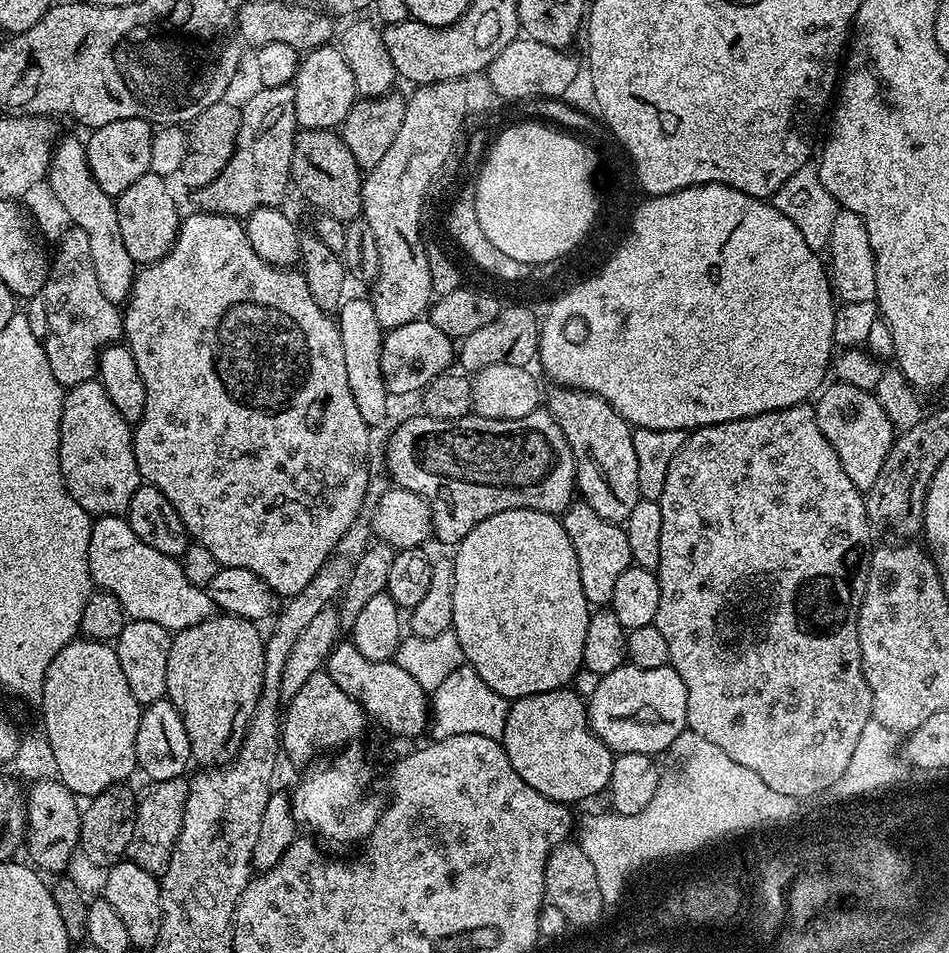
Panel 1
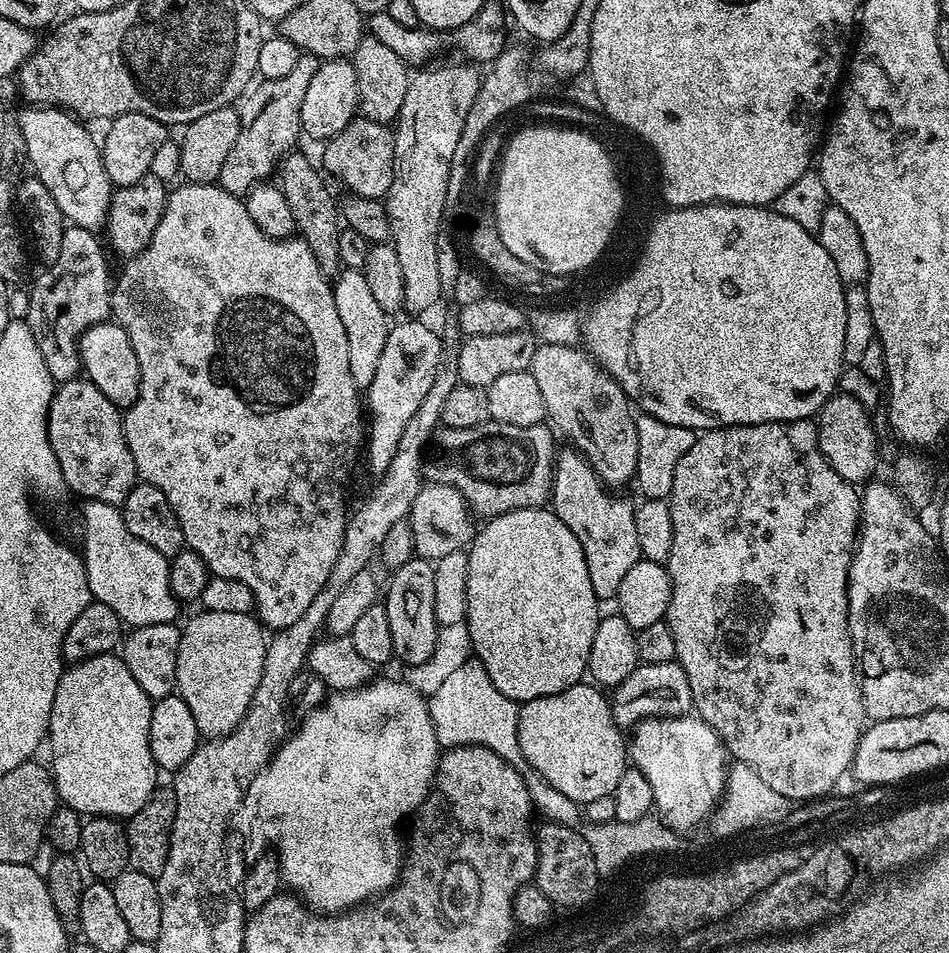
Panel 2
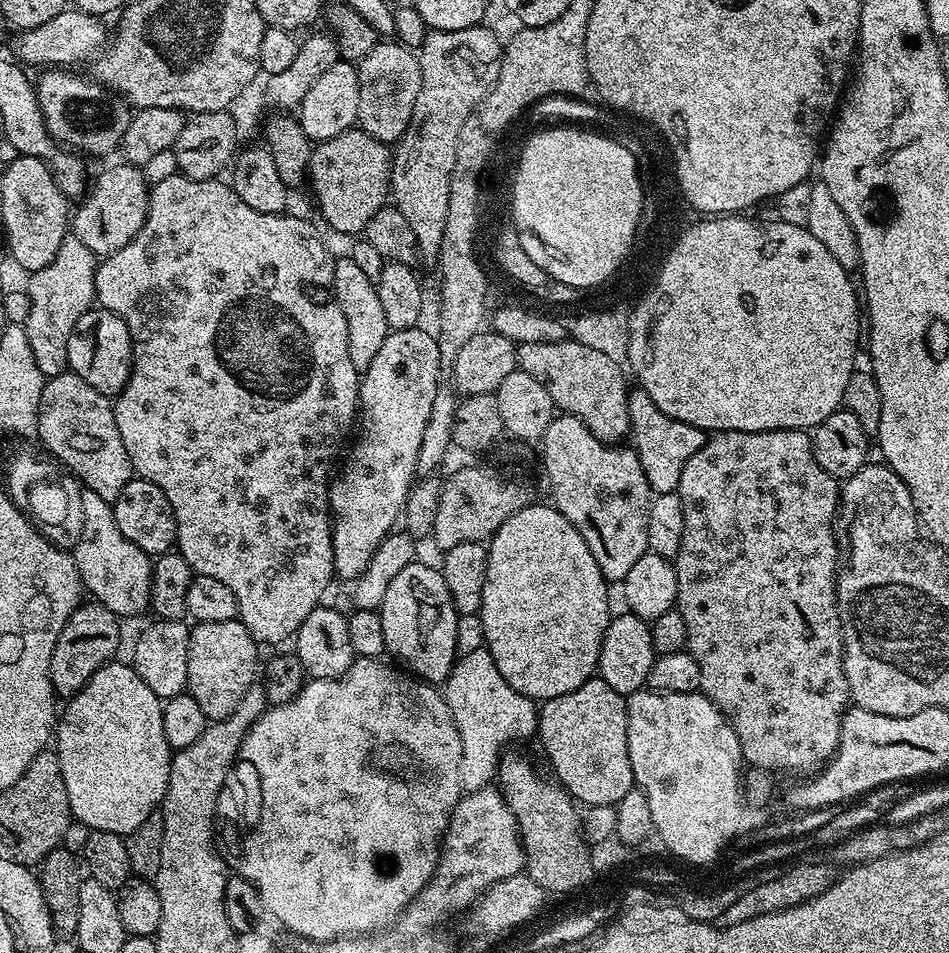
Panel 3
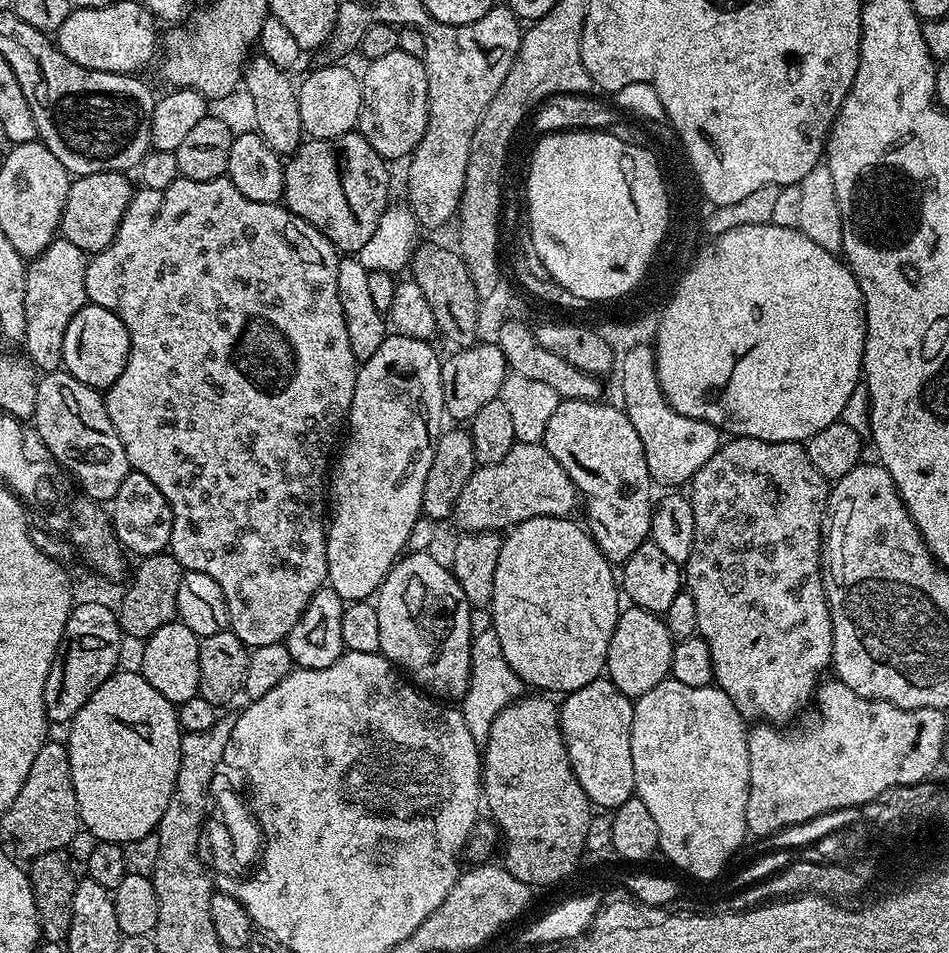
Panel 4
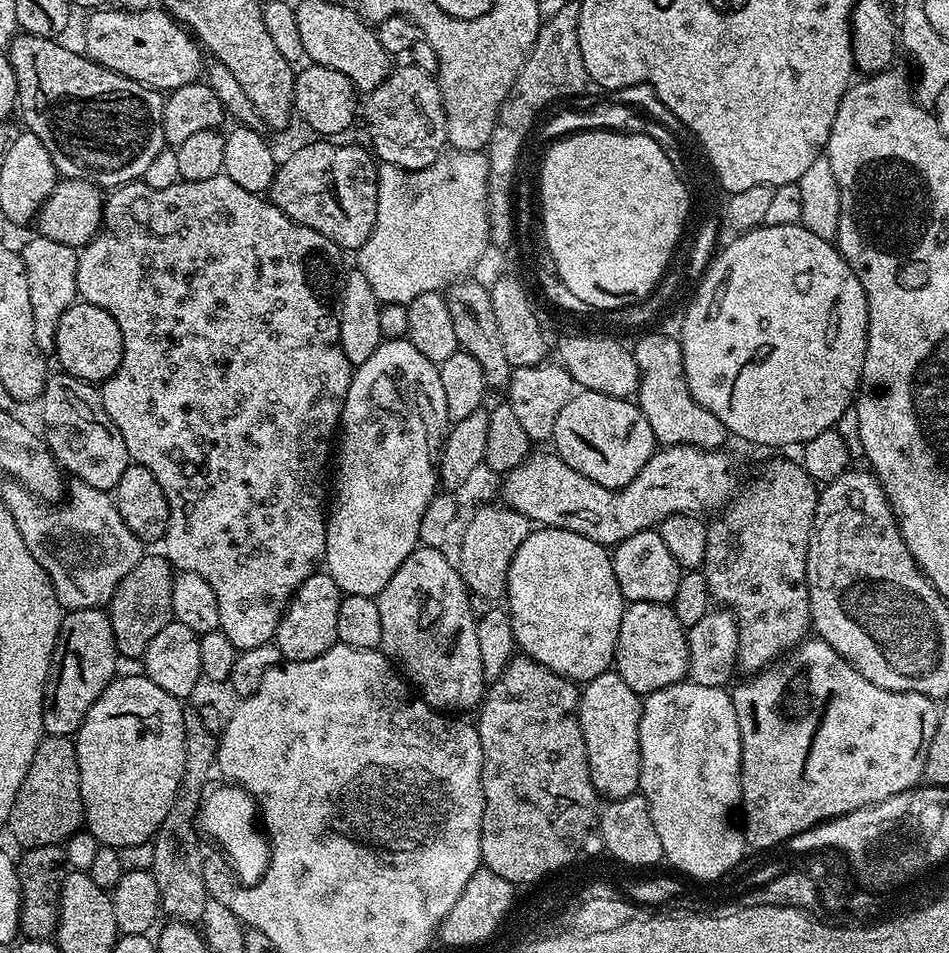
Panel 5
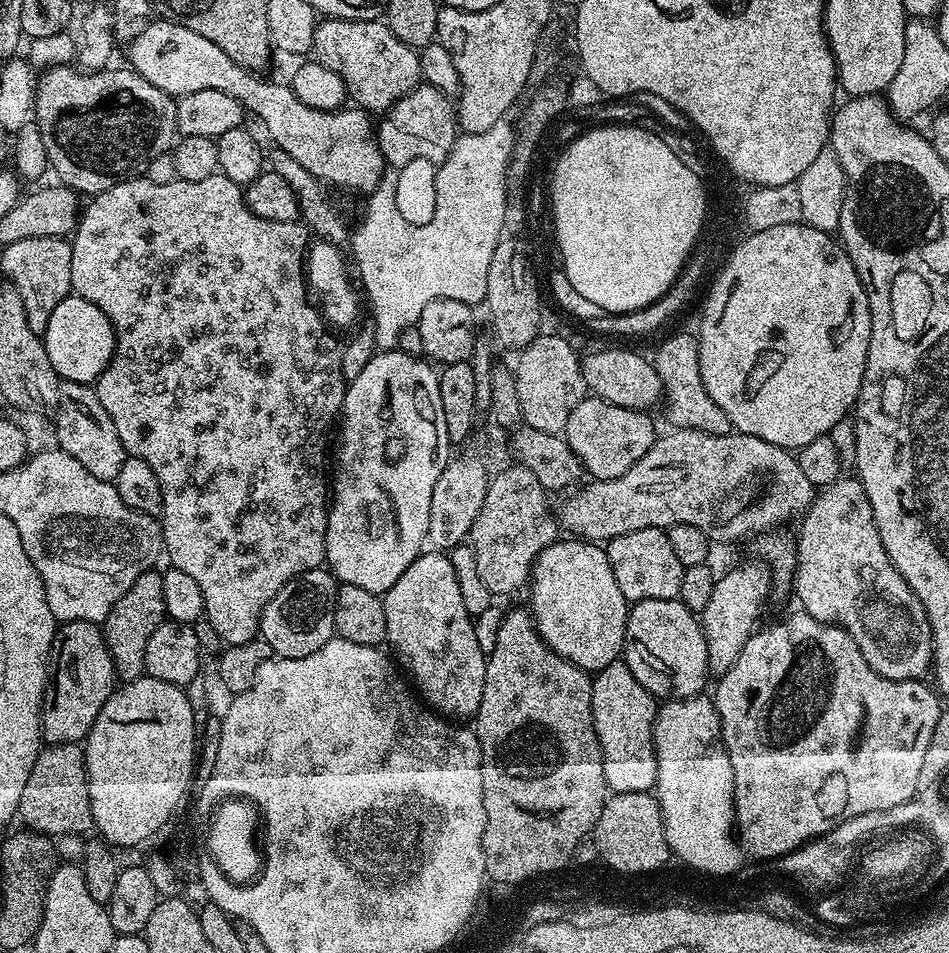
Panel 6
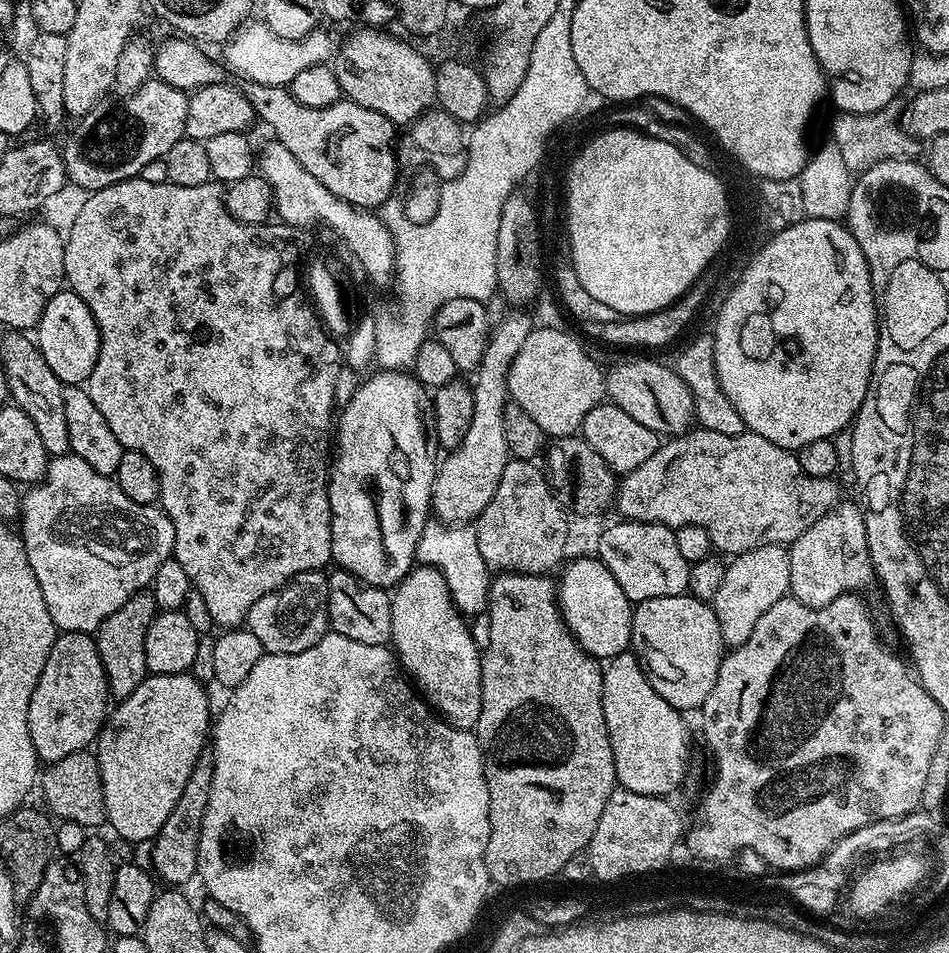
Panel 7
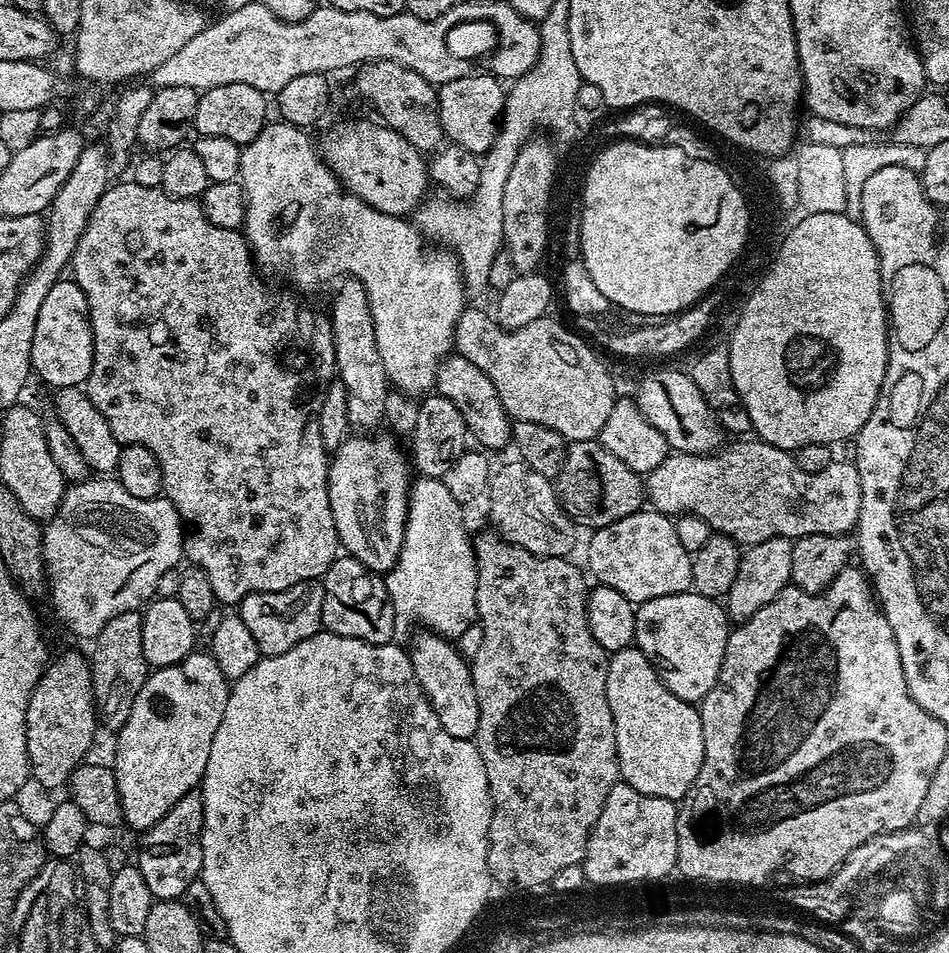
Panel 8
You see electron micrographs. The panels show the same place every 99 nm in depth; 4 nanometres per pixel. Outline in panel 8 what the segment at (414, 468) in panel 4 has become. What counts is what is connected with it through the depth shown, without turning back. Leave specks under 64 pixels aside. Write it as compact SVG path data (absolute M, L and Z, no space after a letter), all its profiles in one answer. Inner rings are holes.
M352 434L348 439L342 442L342 446L338 446L334 449L334 453L331 455L330 463L328 466L328 493L330 494L330 510L334 514L334 526L336 527L336 537L340 540L341 549L347 555L353 556L358 562L362 562L362 566L366 566L371 572L377 574L385 574L395 566L398 562L399 552L402 550L404 527L407 524L407 508L408 508L408 494L410 485L410 460L402 449L396 445L397 437L392 434L388 436L376 436L371 440L371 435L368 434Z

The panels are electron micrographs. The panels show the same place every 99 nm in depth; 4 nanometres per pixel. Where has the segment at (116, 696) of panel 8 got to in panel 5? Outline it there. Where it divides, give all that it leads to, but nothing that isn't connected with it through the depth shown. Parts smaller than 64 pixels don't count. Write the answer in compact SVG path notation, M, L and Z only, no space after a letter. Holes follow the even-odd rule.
M146 554L140 559L138 566L134 566L134 570L130 570L130 574L126 574L122 582L118 582L118 590L114 590L106 605L106 611L114 630L116 651L121 657L143 657L146 646L150 646L150 638L154 638L154 634L158 634L162 626L174 619L173 575L174 569L167 556Z

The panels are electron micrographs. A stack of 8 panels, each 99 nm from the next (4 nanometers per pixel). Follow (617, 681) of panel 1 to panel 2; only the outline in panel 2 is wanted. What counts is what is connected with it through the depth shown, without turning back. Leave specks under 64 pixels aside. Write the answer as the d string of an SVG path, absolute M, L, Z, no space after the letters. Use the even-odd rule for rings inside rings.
M675 662L637 664L636 669L611 693L614 722L621 730L631 730L655 716L686 716L693 711L690 678Z

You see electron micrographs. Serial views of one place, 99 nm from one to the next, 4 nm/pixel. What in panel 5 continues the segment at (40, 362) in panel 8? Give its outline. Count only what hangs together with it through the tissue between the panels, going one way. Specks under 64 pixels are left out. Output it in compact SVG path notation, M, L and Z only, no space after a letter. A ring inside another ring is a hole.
M77 302L62 314L62 322L58 322L56 335L55 359L60 359L59 367L69 376L89 382L103 382L118 370L122 362L122 330L118 330L118 322L106 310L93 304Z

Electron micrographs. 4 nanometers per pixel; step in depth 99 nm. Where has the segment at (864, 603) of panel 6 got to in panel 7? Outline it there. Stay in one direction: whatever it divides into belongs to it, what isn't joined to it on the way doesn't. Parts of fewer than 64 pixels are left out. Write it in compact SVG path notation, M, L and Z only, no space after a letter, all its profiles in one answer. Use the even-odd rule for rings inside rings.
M841 502L831 508L825 516L818 518L810 530L806 530L797 540L793 540L788 548L790 558L790 596L811 608L826 606L834 598L845 594L856 594L868 583L873 583L874 573L872 559L866 542L866 526L861 505Z

